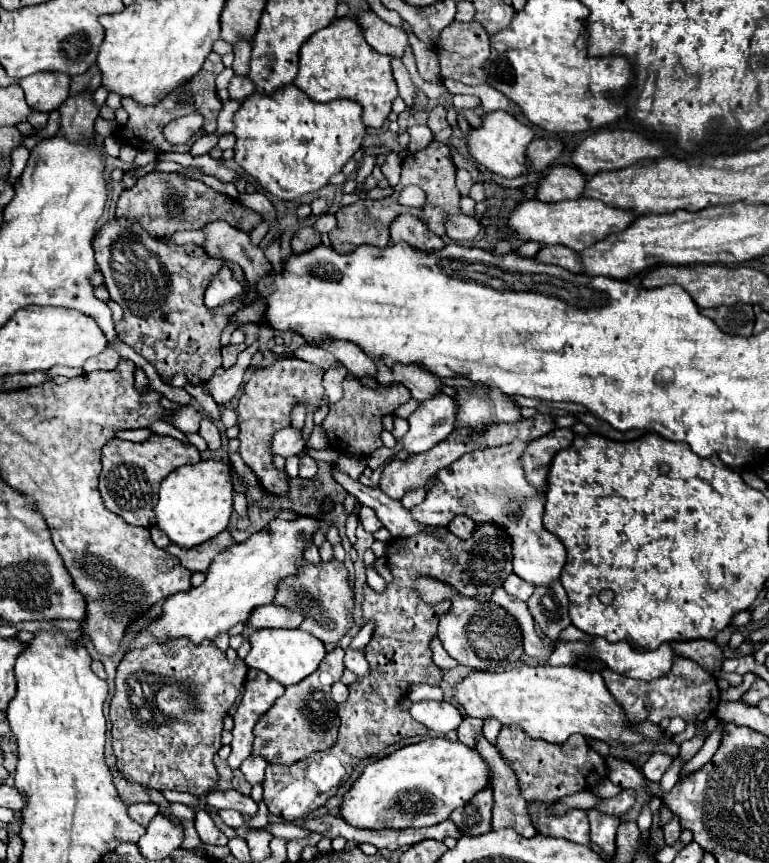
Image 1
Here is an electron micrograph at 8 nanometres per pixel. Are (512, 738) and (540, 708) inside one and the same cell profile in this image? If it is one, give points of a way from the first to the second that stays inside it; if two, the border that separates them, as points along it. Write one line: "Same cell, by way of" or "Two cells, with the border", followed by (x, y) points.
Two cells, with the border (503, 726), (518, 726), (519, 730), (522, 730), (529, 738), (532, 739), (541, 739), (544, 741), (549, 741), (550, 743), (563, 743)

